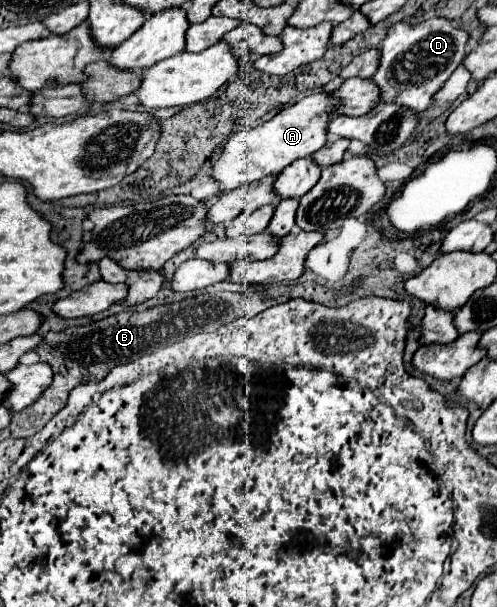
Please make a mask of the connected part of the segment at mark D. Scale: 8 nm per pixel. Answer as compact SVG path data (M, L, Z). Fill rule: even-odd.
M430 18L416 24L392 24L380 46L380 66L372 76L372 82L376 82L382 90L378 104L396 102L416 114L424 112L432 106L432 96L442 88L466 56L466 42L468 32L454 26L454 22L446 18Z

